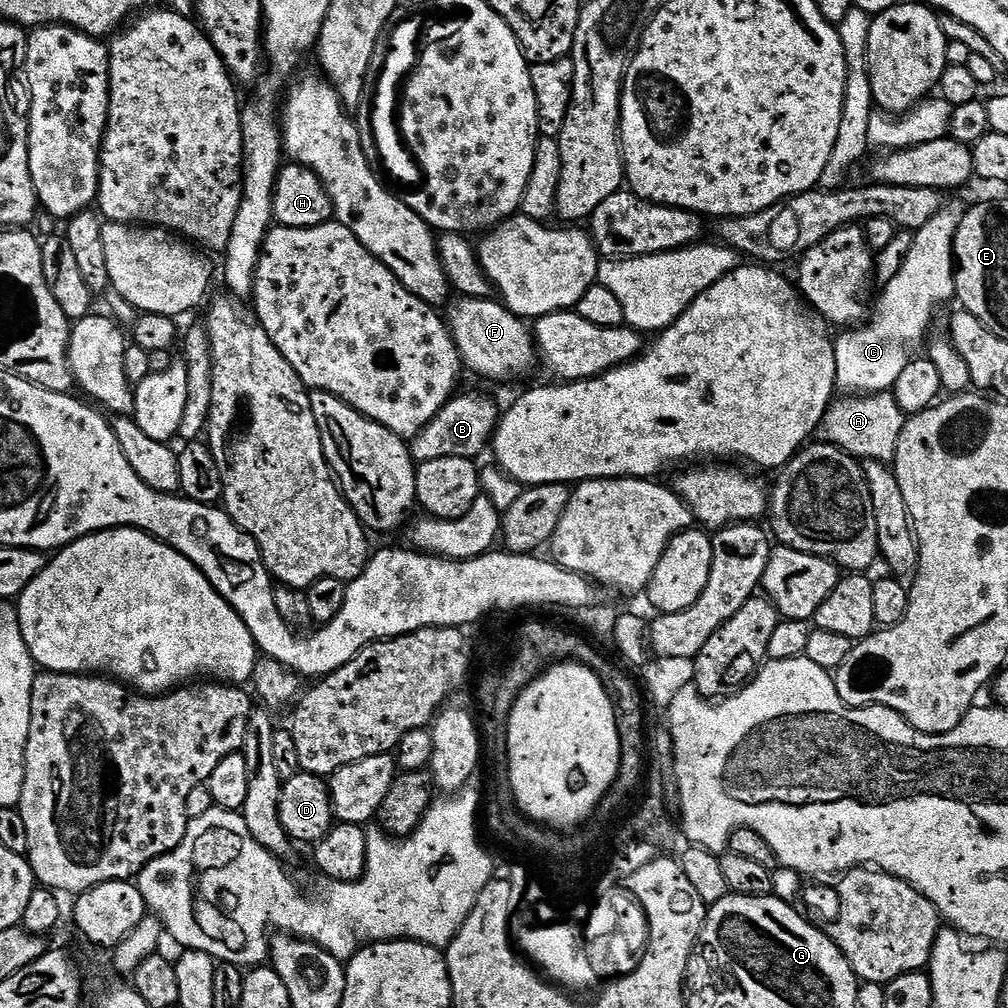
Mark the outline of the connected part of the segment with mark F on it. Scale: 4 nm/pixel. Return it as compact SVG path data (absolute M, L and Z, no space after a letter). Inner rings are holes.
M468 294L447 309L449 312L446 312L446 323L452 331L463 363L467 367L469 364L480 376L496 378L508 376L511 372L530 371L532 363L536 358L538 360L538 345L533 329L499 299L492 299Z

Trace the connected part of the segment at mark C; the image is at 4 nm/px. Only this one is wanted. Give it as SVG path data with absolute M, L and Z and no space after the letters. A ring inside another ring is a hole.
M951 206L941 208L937 216L930 218L926 226L915 229L913 245L906 255L898 274L889 284L883 285L884 297L874 304L874 315L867 321L866 326L857 327L855 330L844 330L835 337L836 346L836 386L848 394L871 394L886 392L898 380L898 374L906 370L910 353L908 347L923 334L932 320L932 311L938 304L950 301L956 295L956 265L954 263L954 249L956 246L956 231L960 228L961 213L955 212Z

